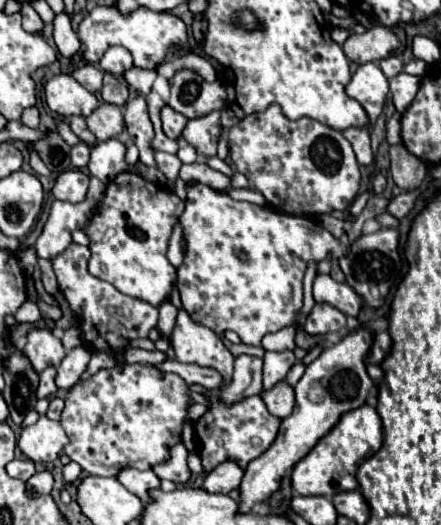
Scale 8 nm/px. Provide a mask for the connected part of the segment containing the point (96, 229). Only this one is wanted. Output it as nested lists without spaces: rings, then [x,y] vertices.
[[[136,171],[118,173],[106,185],[96,213],[82,229],[90,239],[90,275],[112,283],[124,295],[160,307],[170,299],[176,283],[176,269],[170,265],[166,251],[172,229],[182,211],[184,201],[164,185],[146,181]]]

